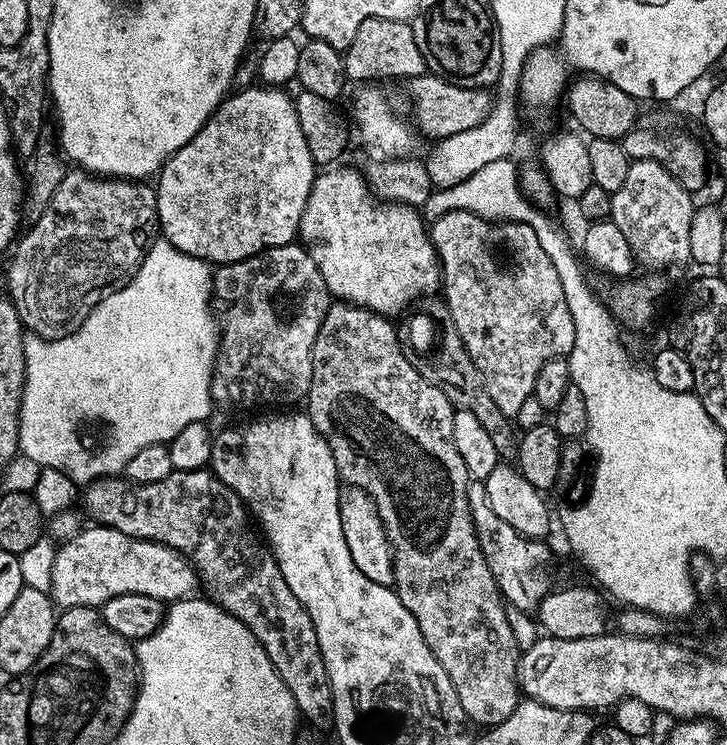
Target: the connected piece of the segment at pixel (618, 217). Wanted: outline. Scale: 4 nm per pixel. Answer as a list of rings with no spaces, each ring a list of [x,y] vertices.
[[[653,160],[632,161],[622,186],[612,193],[610,219],[614,222],[614,226],[618,226],[618,230],[622,230],[626,242],[630,242],[630,250],[639,267],[641,264],[642,267],[648,268],[644,270],[660,274],[665,271],[663,268],[676,268],[679,264],[688,264],[691,261],[690,226],[691,219],[698,209],[696,204],[692,205],[692,200],[694,200],[693,193],[688,192],[686,186],[682,186],[682,182],[678,182],[678,178],[674,178],[670,170],[666,170],[666,166]]]

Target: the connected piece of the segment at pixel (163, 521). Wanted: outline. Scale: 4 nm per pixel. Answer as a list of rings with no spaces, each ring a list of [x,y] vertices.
[[[199,468],[198,470],[182,470],[181,472],[173,471],[170,474],[166,474],[166,478],[162,478],[162,482],[146,482],[145,484],[135,484],[130,479],[125,478],[123,475],[118,476],[103,476],[100,480],[96,480],[93,484],[87,485],[83,489],[84,492],[84,508],[83,511],[86,513],[88,511],[89,521],[95,522],[97,525],[103,526],[105,528],[113,528],[114,530],[118,530],[122,534],[126,534],[127,536],[133,536],[134,538],[138,538],[139,540],[153,540],[154,542],[158,542],[159,544],[165,544],[168,548],[173,548],[174,550],[178,550],[183,554],[187,560],[192,561],[192,565],[196,567],[196,575],[200,577],[200,582],[203,588],[203,591],[210,597],[212,603],[216,604],[218,607],[223,608],[224,611],[228,612],[234,618],[238,618],[238,622],[242,622],[245,626],[250,630],[250,634],[254,634],[254,638],[258,638],[258,642],[262,646],[262,650],[266,650],[266,654],[270,658],[270,662],[275,668],[278,670],[278,674],[282,678],[282,682],[286,682],[286,686],[290,690],[290,694],[294,694],[294,702],[296,703],[296,711],[299,713],[301,717],[304,716],[309,720],[310,723],[313,724],[316,728],[328,728],[331,729],[333,727],[332,719],[334,718],[334,694],[330,690],[330,678],[326,674],[326,662],[322,658],[322,650],[318,646],[318,634],[314,630],[314,622],[310,618],[310,614],[306,614],[306,606],[302,606],[302,602],[298,602],[298,598],[294,598],[294,590],[290,590],[290,586],[286,586],[286,578],[282,578],[282,570],[278,570],[278,562],[273,558],[272,553],[265,541],[261,539],[258,535],[257,529],[254,527],[253,521],[250,519],[250,513],[247,508],[244,507],[244,501],[238,498],[238,494],[234,494],[234,490],[230,490],[230,486],[226,486],[220,479],[217,478],[216,475],[213,474],[208,468]]]

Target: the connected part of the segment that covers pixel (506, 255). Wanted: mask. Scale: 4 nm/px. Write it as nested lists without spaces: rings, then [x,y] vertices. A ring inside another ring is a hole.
[[[456,209],[453,212],[443,214],[437,220],[431,221],[430,235],[432,244],[436,247],[436,256],[440,260],[442,293],[444,292],[442,300],[448,309],[450,322],[454,326],[458,326],[458,334],[462,334],[462,342],[466,346],[470,358],[474,358],[474,366],[478,366],[478,370],[486,382],[486,390],[490,394],[490,398],[494,400],[494,406],[498,406],[498,410],[502,410],[504,416],[515,418],[518,409],[522,406],[522,402],[526,402],[526,398],[532,396],[534,378],[538,378],[538,370],[542,370],[542,365],[550,362],[550,358],[558,358],[559,356],[566,358],[574,346],[575,328],[573,319],[570,318],[565,293],[562,291],[561,279],[558,278],[554,263],[547,257],[546,251],[542,250],[541,243],[538,242],[538,235],[531,229],[531,226],[523,224],[521,221],[508,220],[496,223],[493,220],[483,220],[478,214]]]

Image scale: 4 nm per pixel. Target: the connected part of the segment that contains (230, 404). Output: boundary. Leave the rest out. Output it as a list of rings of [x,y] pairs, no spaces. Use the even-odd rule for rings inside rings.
[[[299,243],[267,248],[256,256],[246,258],[242,262],[222,264],[215,269],[210,291],[214,297],[214,311],[218,317],[220,329],[220,349],[216,351],[216,365],[212,371],[212,399],[224,408],[256,408],[259,404],[276,404],[272,406],[296,406],[307,397],[312,381],[312,351],[314,338],[318,338],[318,330],[322,326],[322,318],[326,318],[326,310],[330,303],[330,293],[318,266],[314,266],[314,258]]]

